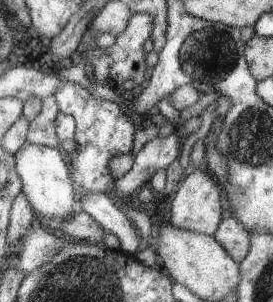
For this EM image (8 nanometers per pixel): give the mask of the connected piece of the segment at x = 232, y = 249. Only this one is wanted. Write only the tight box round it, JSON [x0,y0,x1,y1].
[214,215,252,264]

